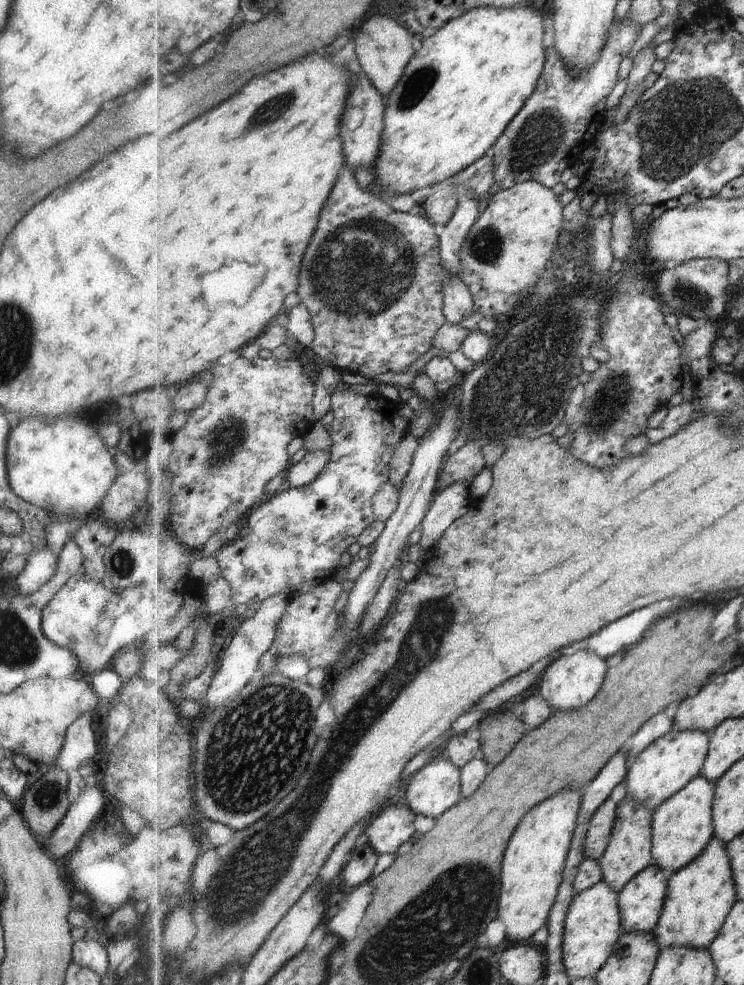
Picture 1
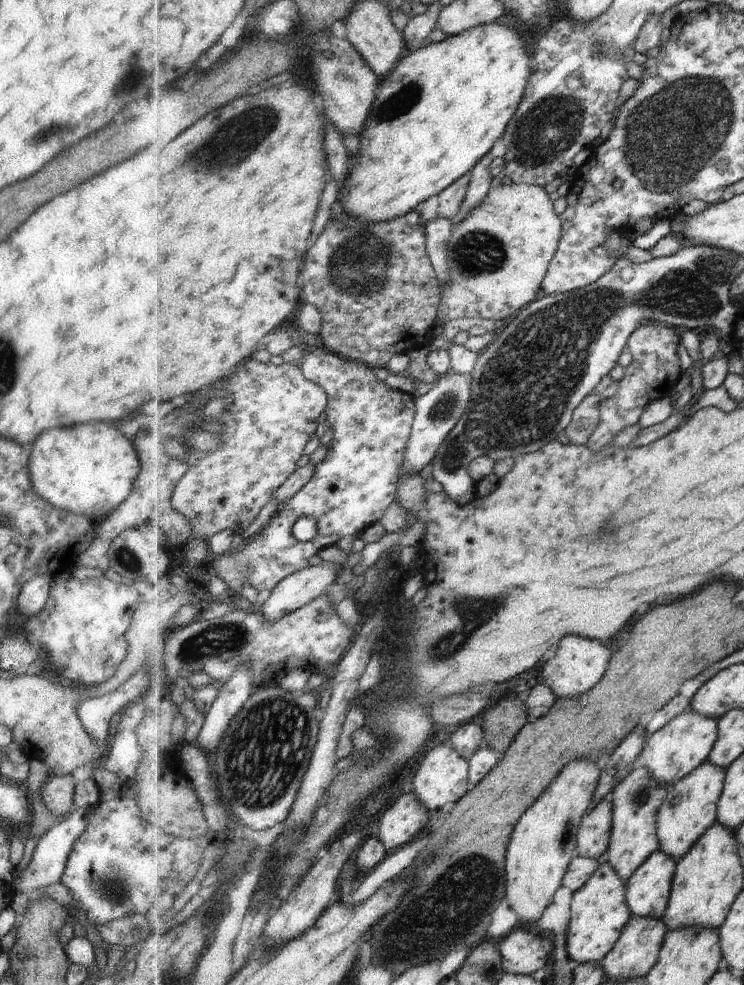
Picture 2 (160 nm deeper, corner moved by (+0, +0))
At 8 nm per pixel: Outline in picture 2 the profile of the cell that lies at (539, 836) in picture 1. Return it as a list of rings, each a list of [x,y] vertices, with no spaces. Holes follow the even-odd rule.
[[[589,758],[573,760],[557,776],[559,780],[555,780],[555,784],[543,792],[543,796],[529,807],[517,823],[506,858],[506,894],[521,924],[537,923],[546,908],[554,902],[554,896],[568,871],[567,866],[578,848],[578,832],[583,818],[590,812],[602,770],[597,762]]]

